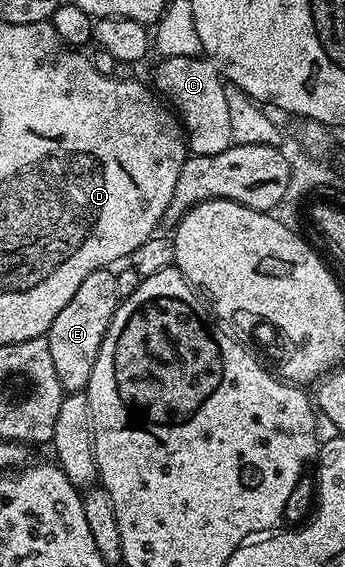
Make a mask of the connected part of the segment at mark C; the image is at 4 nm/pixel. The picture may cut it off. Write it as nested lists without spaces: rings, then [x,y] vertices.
[[[169,55],[159,64],[154,80],[155,89],[175,106],[191,155],[216,155],[233,145],[232,106],[228,104],[227,87],[215,63],[202,56]]]

